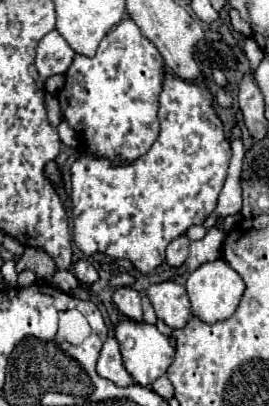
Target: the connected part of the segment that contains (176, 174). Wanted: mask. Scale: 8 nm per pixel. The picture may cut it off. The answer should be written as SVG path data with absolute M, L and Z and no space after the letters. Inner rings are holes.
M164 71L164 79L162 79L162 93L160 93L160 109L158 109L158 121L160 121L160 135L158 139L154 141L154 145L148 149L148 153L144 157L138 157L134 161L124 161L124 163L118 163L114 165L112 159L106 159L106 157L98 157L98 155L80 155L74 165L72 165L72 215L74 215L74 243L76 247L84 253L84 255L94 255L94 253L104 253L108 257L114 257L114 259L128 259L136 265L136 269L140 273L150 273L154 271L158 265L164 263L164 251L168 247L170 241L174 241L176 237L184 235L188 231L190 225L202 225L204 219L214 211L216 207L216 201L218 201L218 195L224 187L224 181L226 181L226 175L228 175L228 165L230 165L230 155L232 155L232 149L230 149L230 141L226 139L226 133L224 133L224 125L212 105L212 91L210 87L204 83L204 81L186 81L186 79L180 79L178 75L174 75L172 71Z

